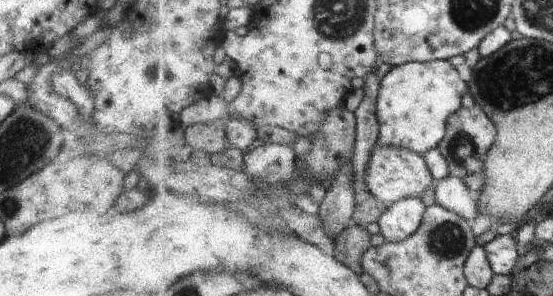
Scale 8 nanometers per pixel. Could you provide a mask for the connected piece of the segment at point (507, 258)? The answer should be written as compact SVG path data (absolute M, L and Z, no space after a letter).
M499 235L485 244L488 261L495 275L511 276L514 274L516 262L519 262L516 240L512 235Z

